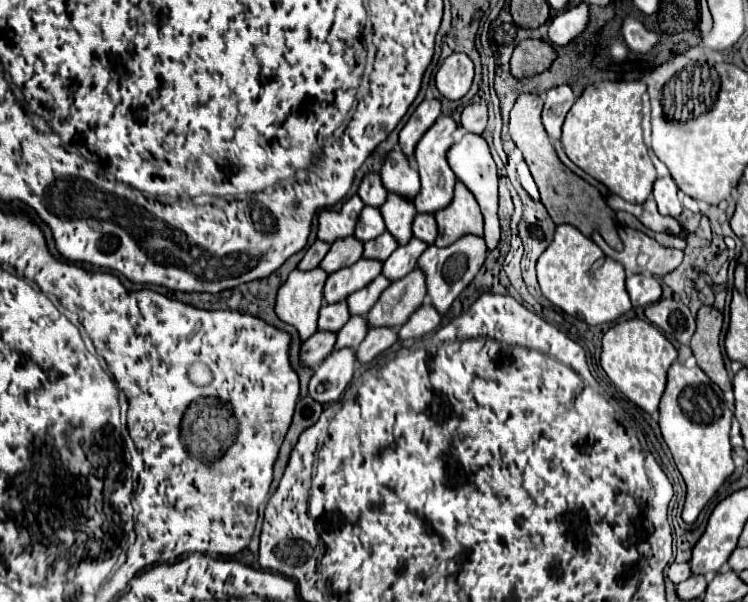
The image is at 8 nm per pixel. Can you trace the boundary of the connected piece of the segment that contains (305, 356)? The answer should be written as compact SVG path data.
M316 331L302 347L300 347L300 361L308 369L320 367L320 363L330 355L332 345L336 341L336 333Z

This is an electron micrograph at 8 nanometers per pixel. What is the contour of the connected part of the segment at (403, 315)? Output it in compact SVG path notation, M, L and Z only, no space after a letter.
M414 269L404 279L386 287L376 305L366 313L368 327L402 327L408 317L422 305L426 283L422 271Z

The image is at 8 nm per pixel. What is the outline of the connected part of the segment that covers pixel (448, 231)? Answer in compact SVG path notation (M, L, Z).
M458 181L452 203L436 213L438 237L434 241L436 247L448 247L456 239L464 235L480 235L482 237L482 213L474 199L474 195Z

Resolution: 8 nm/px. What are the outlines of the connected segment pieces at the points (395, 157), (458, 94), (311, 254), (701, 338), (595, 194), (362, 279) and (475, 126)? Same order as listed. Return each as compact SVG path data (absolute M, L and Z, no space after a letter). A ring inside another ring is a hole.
M394 149L388 155L380 175L388 193L396 193L408 201L412 201L420 193L418 171L410 165L408 157L404 157L400 149Z
M452 53L444 59L442 67L436 73L436 87L442 97L450 101L462 99L474 77L474 63L464 53Z
M314 241L308 249L306 249L306 253L304 253L304 257L300 259L300 263L298 263L298 269L302 269L302 271L310 271L310 269L316 269L318 267L318 263L322 261L322 257L326 255L326 251L330 249L330 245L328 243L322 243L322 241Z
M702 307L696 315L696 333L690 341L692 353L698 361L698 367L722 389L732 389L730 377L724 369L724 359L720 351L720 329L722 315L714 307Z
M532 93L521 94L516 99L512 111L510 111L510 137L516 143L516 147L522 151L522 155L524 155L528 167L530 167L530 173L532 173L538 189L540 189L544 207L548 209L552 221L556 225L560 225L560 223L574 225L586 237L590 237L592 231L598 231L598 233L604 235L604 239L614 249L620 249L620 239L616 237L616 231L614 231L614 227L616 227L614 225L616 223L614 211L606 205L606 201L604 201L604 197L602 197L602 193L598 189L594 189L590 183L578 179L578 175L570 173L560 163L560 159L558 159L558 155L556 155L556 151L554 151L554 147L550 143L550 137L544 131L544 125L540 121L540 113L542 113L543 106L544 100L540 96ZM566 181L568 181L568 185L566 185ZM576 185L580 185L580 187L576 187Z
M360 259L348 269L340 269L332 275L328 275L324 285L324 301L326 303L340 303L354 291L366 287L370 281L374 281L380 275L380 261L372 259Z
M472 103L468 107L464 107L462 111L462 127L468 133L476 133L480 135L486 127L488 121L488 111L486 111L486 103Z

